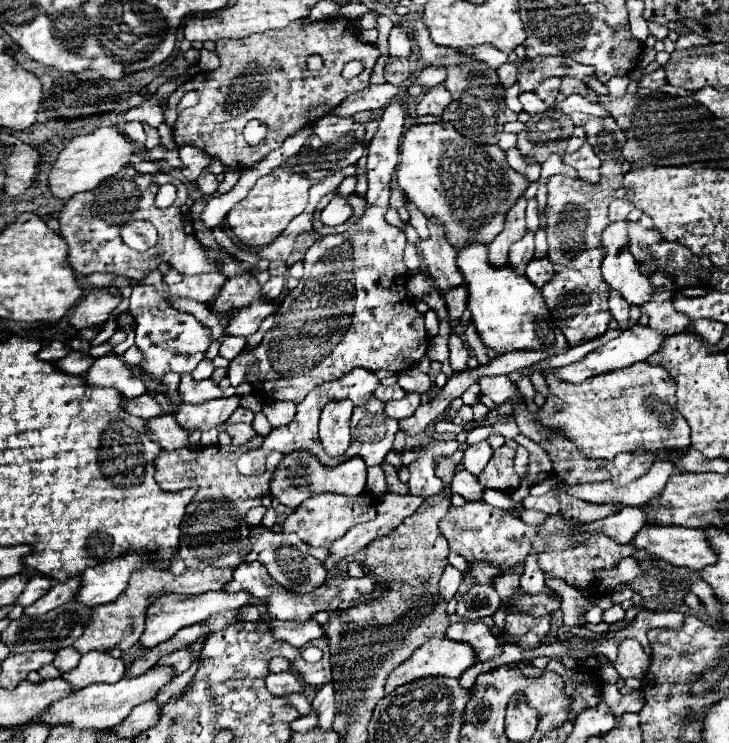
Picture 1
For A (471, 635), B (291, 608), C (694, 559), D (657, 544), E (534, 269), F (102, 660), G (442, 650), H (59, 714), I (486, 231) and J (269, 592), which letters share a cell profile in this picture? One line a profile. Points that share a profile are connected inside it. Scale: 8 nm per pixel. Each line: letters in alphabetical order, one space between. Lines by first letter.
A
B J
C D
E
F
G
H
I

